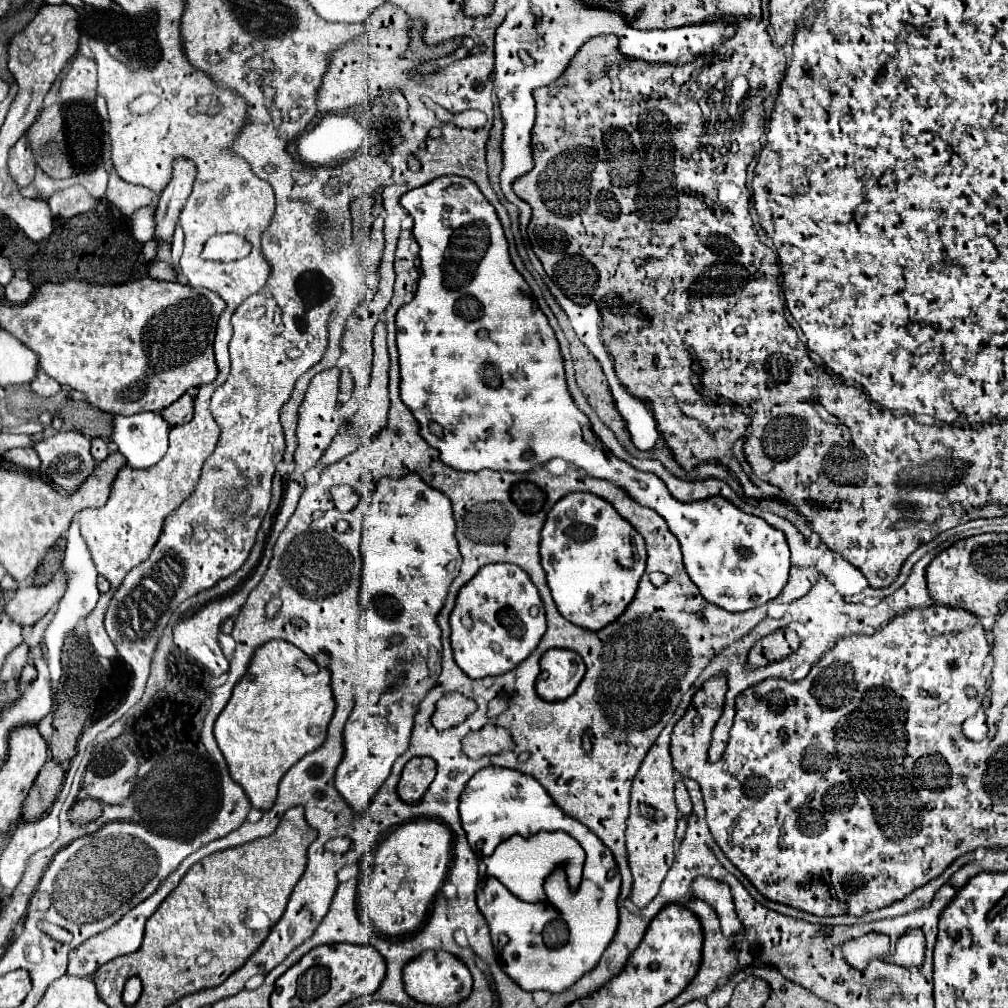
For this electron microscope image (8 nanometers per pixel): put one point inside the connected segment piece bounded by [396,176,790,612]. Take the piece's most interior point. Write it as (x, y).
(501, 402)

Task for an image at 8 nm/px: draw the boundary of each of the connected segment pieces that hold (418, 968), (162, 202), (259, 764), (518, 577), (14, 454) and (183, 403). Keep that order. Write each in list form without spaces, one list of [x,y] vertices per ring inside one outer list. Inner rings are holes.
[[[426,950],[418,958],[410,960],[404,966],[404,986],[406,992],[424,1004],[432,1006],[452,1006],[466,998],[472,992],[472,974],[460,958],[454,958],[446,950]]]
[[[176,160],[174,162],[174,176],[162,196],[158,198],[156,212],[154,212],[154,238],[160,244],[172,244],[174,226],[178,222],[178,214],[192,192],[194,182],[194,162]]]
[[[284,640],[262,644],[214,722],[214,738],[228,764],[230,778],[244,788],[250,804],[260,810],[274,806],[278,782],[288,768],[326,740],[326,728],[334,714],[328,668],[320,666],[316,674],[304,674],[298,668],[302,658],[306,654]]]
[[[488,564],[480,568],[456,598],[456,606],[450,614],[452,626],[452,652],[460,670],[468,678],[500,676],[516,668],[538,646],[546,632],[544,606],[530,576],[514,564]],[[538,606],[538,614],[532,616],[530,608]]]
[[[10,448],[2,454],[2,458],[16,466],[22,466],[22,468],[36,470],[40,466],[40,458],[38,458],[38,454],[34,454],[32,448]]]
[[[184,394],[178,402],[170,404],[166,410],[160,412],[162,418],[166,422],[170,422],[170,426],[176,426],[176,424],[184,424],[192,418],[192,394]]]

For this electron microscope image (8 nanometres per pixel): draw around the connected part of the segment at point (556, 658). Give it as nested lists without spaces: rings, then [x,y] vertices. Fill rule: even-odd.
[[[552,648],[540,658],[536,692],[548,702],[564,700],[574,694],[584,672],[586,672],[586,666],[578,652]]]

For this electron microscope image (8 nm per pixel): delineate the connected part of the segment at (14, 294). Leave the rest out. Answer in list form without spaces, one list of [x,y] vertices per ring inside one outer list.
[[[12,278],[12,282],[5,286],[4,294],[12,304],[24,304],[32,296],[32,284],[28,280]]]

